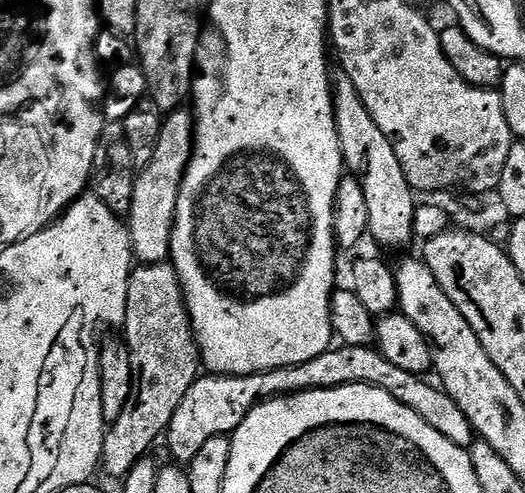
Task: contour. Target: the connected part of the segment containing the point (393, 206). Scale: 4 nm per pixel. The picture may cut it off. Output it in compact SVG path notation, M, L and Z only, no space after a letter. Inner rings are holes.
M345 72L335 73L332 101L345 169L359 180L362 194L366 194L371 239L376 239L384 248L404 248L414 240L412 231L418 200L402 170L402 162L398 162L390 138L386 138L386 134L378 130L378 122L370 118L370 110L366 110L362 98L358 98L358 90L354 90L354 82L350 82Z

